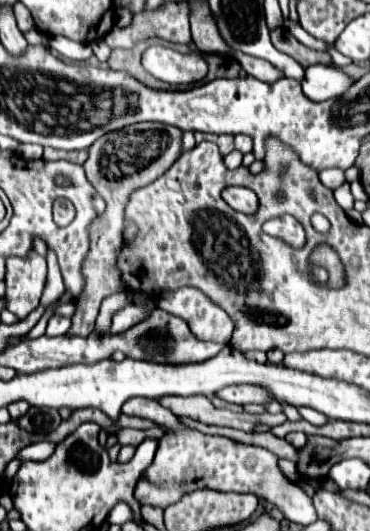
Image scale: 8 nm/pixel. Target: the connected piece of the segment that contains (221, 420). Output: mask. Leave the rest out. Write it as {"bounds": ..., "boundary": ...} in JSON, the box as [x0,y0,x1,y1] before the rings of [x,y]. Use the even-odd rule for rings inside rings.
{"bounds":[158,395,286,431],"boundary":[[[166,395],[158,399],[158,403],[166,409],[170,409],[178,417],[190,417],[194,421],[206,423],[206,425],[220,425],[220,427],[234,427],[242,431],[252,431],[256,423],[266,423],[270,427],[280,425],[286,421],[284,413],[270,415],[250,415],[250,413],[232,413],[224,409],[216,409],[208,397],[194,395],[194,397],[180,397],[180,395]]]}

